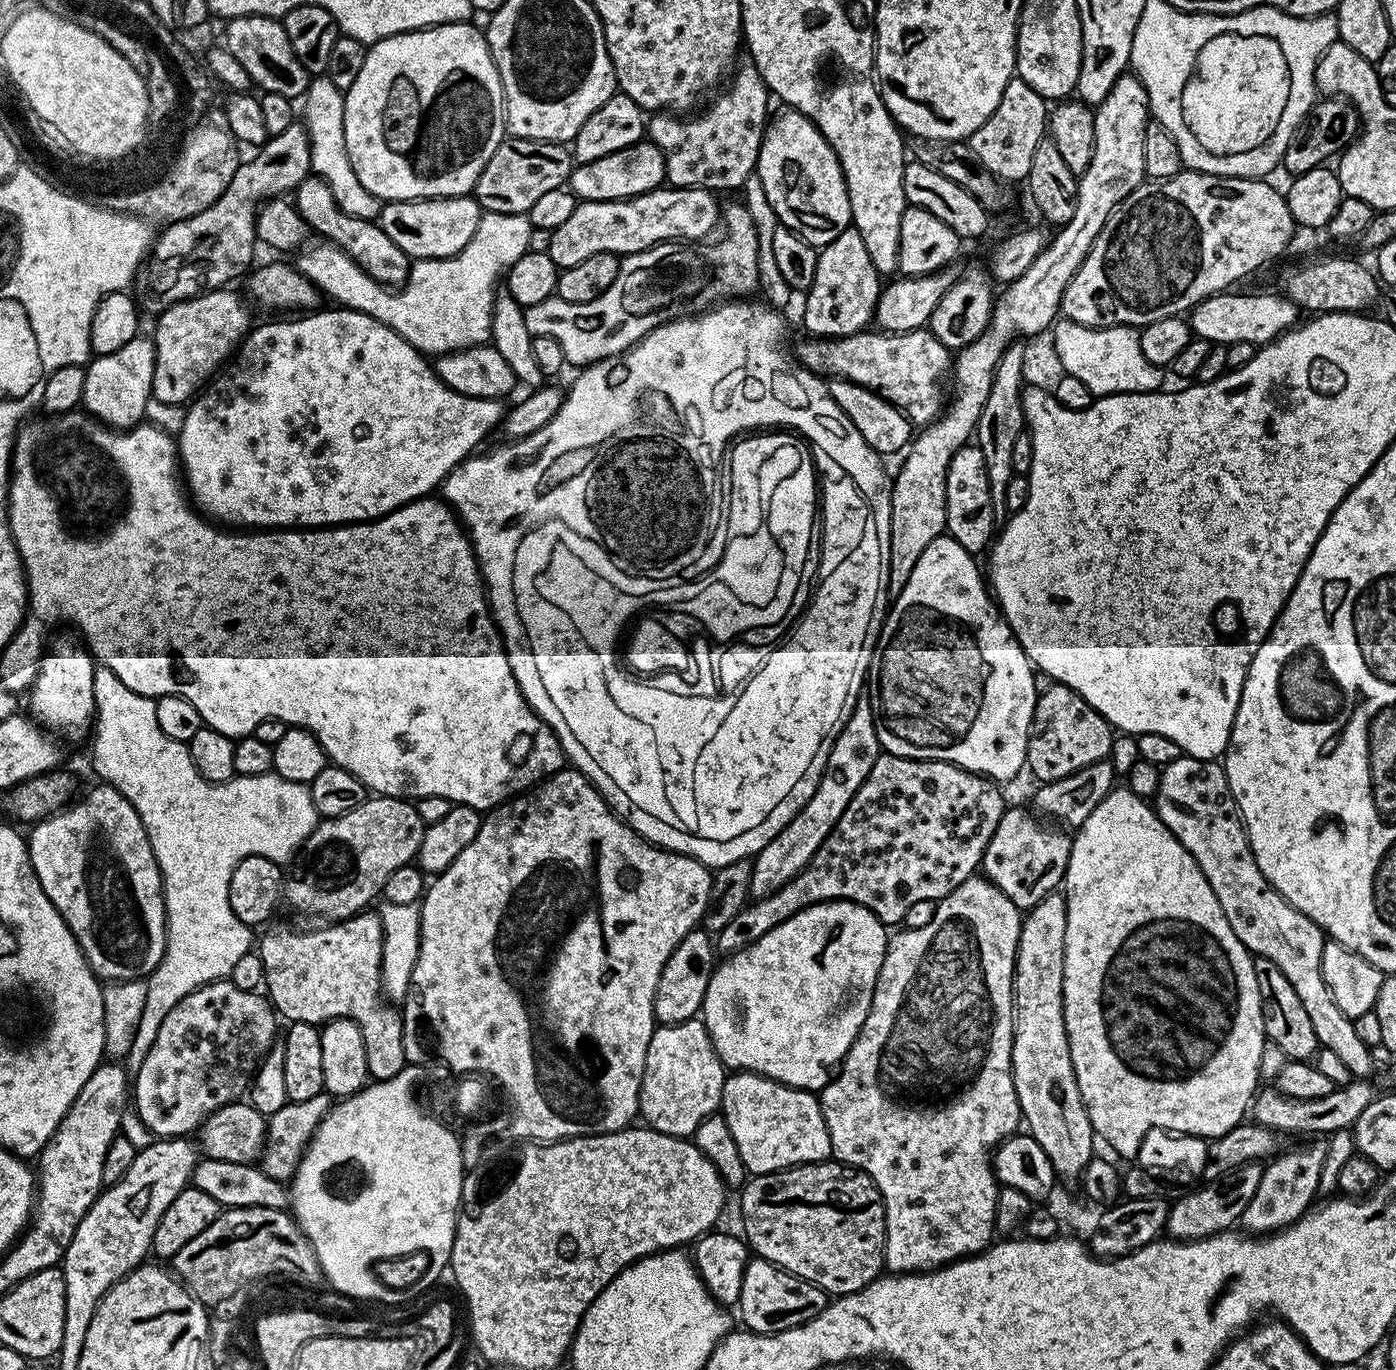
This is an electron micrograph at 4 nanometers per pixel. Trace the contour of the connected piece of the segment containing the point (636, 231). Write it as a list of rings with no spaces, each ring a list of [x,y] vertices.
[[[661,186],[629,200],[581,200],[570,218],[566,218],[562,226],[552,229],[548,257],[563,270],[578,266],[578,262],[591,258],[593,254],[627,254],[641,252],[655,244],[703,241],[713,235],[711,232],[722,220],[721,205],[716,205],[712,196],[715,195],[706,188]]]

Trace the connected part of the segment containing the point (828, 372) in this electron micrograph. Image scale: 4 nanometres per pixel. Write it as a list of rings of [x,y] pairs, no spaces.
[[[927,327],[916,328],[913,332],[865,330],[852,336],[804,338],[796,352],[802,367],[821,378],[849,380],[869,388],[874,395],[894,405],[913,425],[931,424],[945,411],[946,388],[940,383],[944,375],[946,380],[954,360],[950,349],[942,346]]]

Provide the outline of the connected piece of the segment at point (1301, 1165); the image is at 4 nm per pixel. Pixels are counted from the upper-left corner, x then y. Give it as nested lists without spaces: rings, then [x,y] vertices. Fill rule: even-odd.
[[[1316,1138],[1313,1144],[1304,1144],[1290,1152],[1281,1151],[1275,1158],[1263,1165],[1262,1182],[1250,1198],[1250,1206],[1238,1221],[1239,1227],[1248,1234],[1271,1234],[1282,1228],[1289,1228],[1305,1212],[1313,1207],[1312,1199],[1320,1188],[1320,1179],[1324,1176],[1324,1163],[1328,1160],[1328,1148],[1323,1139]]]

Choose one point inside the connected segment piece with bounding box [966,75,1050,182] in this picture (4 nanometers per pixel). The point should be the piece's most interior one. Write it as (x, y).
(1004, 145)

